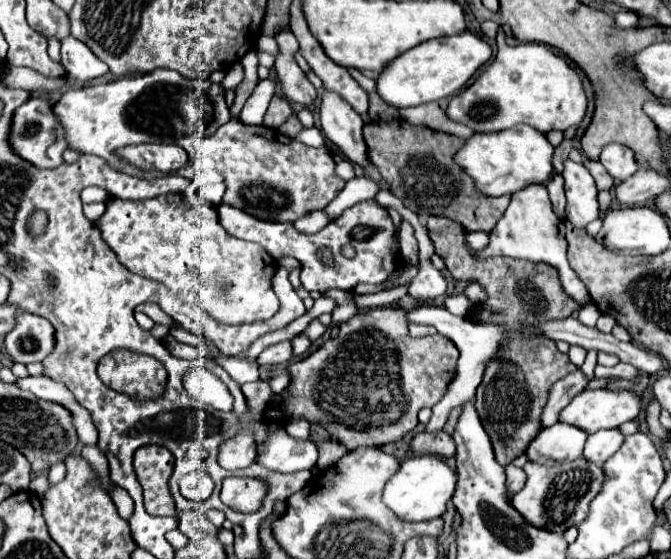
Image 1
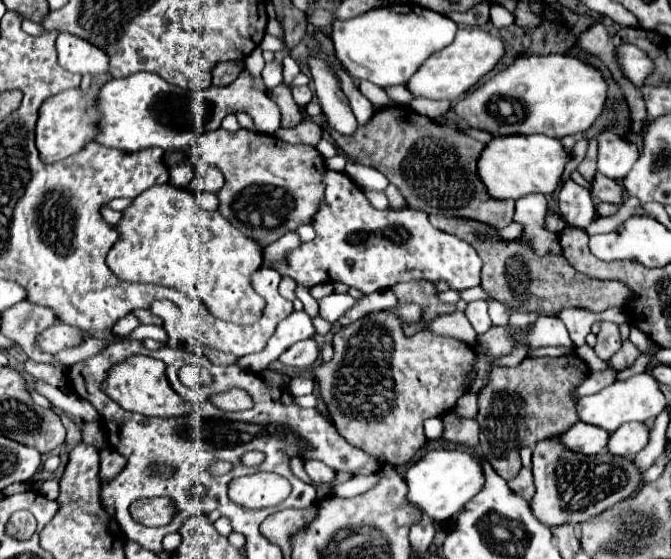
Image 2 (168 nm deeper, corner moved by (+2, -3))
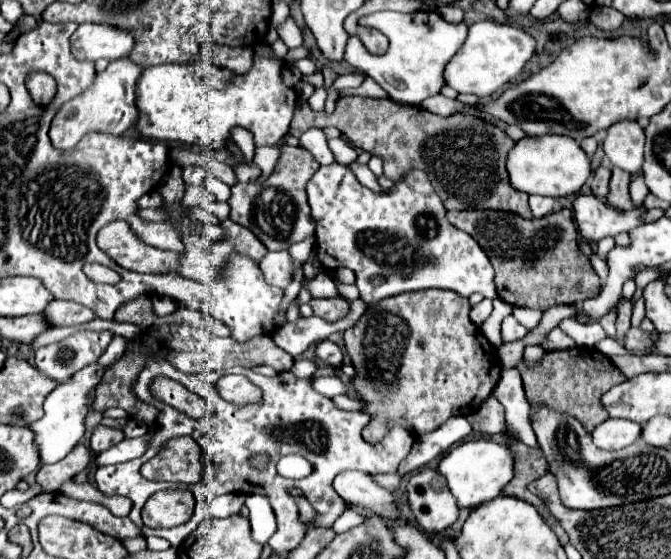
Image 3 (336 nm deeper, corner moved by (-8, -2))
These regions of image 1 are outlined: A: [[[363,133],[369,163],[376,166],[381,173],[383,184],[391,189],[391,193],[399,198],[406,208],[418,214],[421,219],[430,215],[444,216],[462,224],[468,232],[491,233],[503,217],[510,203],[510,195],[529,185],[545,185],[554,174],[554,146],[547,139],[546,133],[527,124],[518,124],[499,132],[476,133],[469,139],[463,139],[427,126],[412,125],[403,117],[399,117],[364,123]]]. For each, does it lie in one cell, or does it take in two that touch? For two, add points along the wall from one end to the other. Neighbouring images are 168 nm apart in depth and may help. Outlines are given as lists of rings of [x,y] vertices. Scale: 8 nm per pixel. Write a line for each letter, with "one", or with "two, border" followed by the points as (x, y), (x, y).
A: two, border (466, 139), (454, 154), (453, 159), (462, 167), (478, 190), (491, 196), (509, 195)

